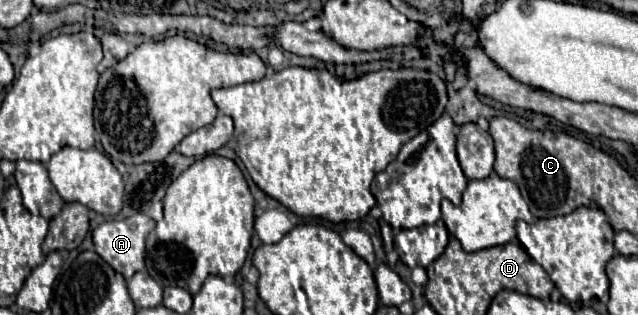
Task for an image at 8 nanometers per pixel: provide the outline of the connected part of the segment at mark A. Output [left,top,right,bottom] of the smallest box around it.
[92,212,156,280]

